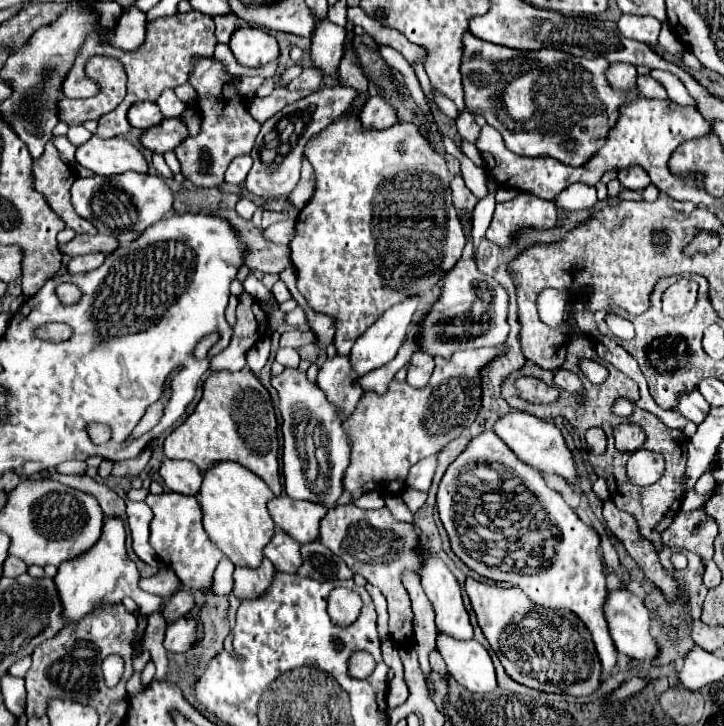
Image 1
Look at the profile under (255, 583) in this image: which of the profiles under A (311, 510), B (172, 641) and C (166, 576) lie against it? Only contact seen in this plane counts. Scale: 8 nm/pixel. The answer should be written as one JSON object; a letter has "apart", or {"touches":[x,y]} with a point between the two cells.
{"A":"apart","B":"apart","C":"apart"}

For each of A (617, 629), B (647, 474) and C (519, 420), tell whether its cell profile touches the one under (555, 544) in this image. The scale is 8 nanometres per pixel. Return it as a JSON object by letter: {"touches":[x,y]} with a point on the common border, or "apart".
{"A":{"touches":[608,625]},"B":"apart","C":{"touches":[515,453]}}

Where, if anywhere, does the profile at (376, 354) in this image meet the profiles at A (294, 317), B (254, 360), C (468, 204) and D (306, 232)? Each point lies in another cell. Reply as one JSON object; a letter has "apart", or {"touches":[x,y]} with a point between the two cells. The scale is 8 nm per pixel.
{"A":"apart","B":"apart","C":"apart","D":{"touches":[381,314]}}

